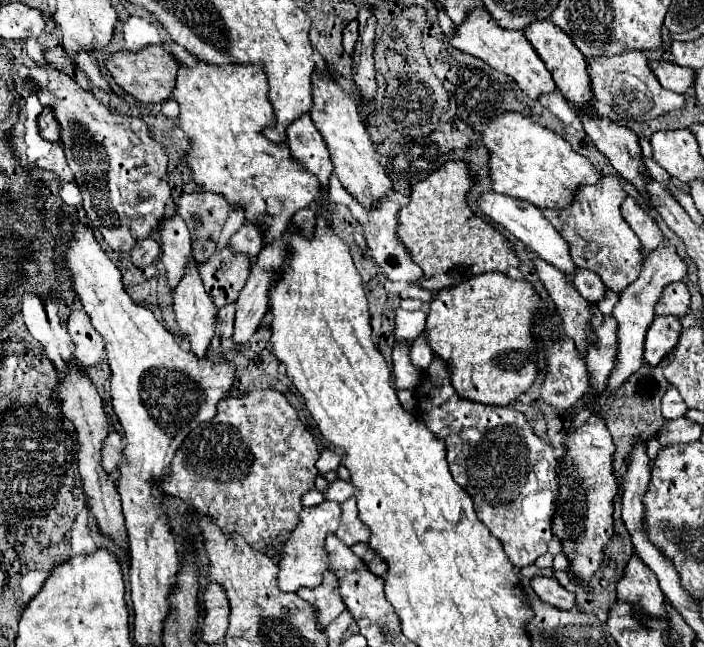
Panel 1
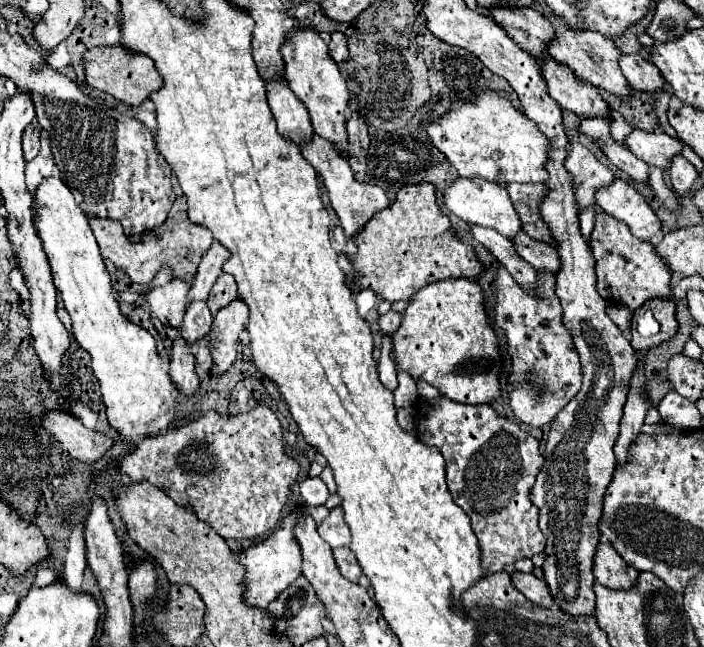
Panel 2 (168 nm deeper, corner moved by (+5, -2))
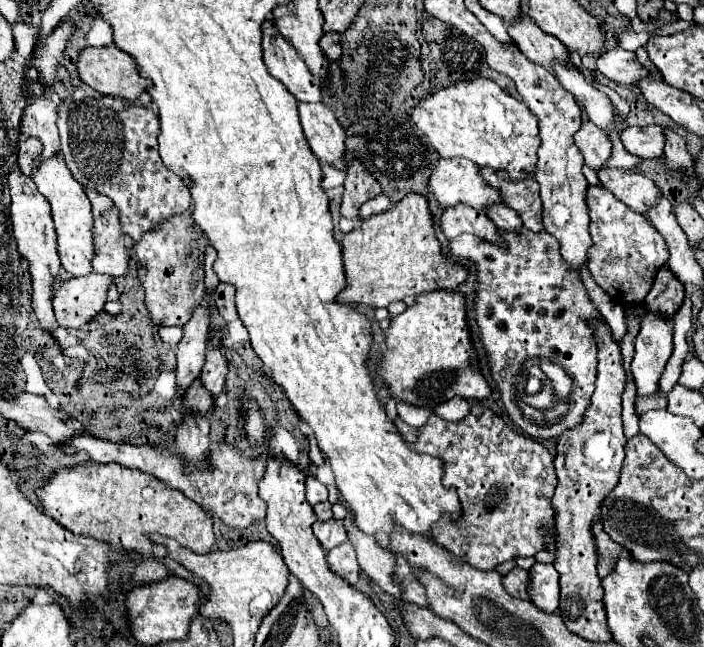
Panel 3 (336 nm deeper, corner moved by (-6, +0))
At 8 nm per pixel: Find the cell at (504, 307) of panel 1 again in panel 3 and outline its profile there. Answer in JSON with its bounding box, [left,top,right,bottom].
[381,289,491,409]

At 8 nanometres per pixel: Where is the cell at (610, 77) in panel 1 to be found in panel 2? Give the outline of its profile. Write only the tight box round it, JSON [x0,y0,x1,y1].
[548,29,632,97]

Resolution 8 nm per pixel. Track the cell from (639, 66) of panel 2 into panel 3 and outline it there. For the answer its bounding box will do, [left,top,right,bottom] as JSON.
[597,49,647,87]

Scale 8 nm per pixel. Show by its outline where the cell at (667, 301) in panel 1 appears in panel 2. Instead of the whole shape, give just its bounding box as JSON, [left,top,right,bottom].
[590,211,670,311]

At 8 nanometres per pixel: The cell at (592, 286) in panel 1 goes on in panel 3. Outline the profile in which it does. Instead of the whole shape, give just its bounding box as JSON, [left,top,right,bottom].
[487,205,523,231]

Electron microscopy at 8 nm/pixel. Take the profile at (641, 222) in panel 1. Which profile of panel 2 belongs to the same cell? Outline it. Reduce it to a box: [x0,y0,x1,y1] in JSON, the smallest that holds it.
[596,179,662,241]

